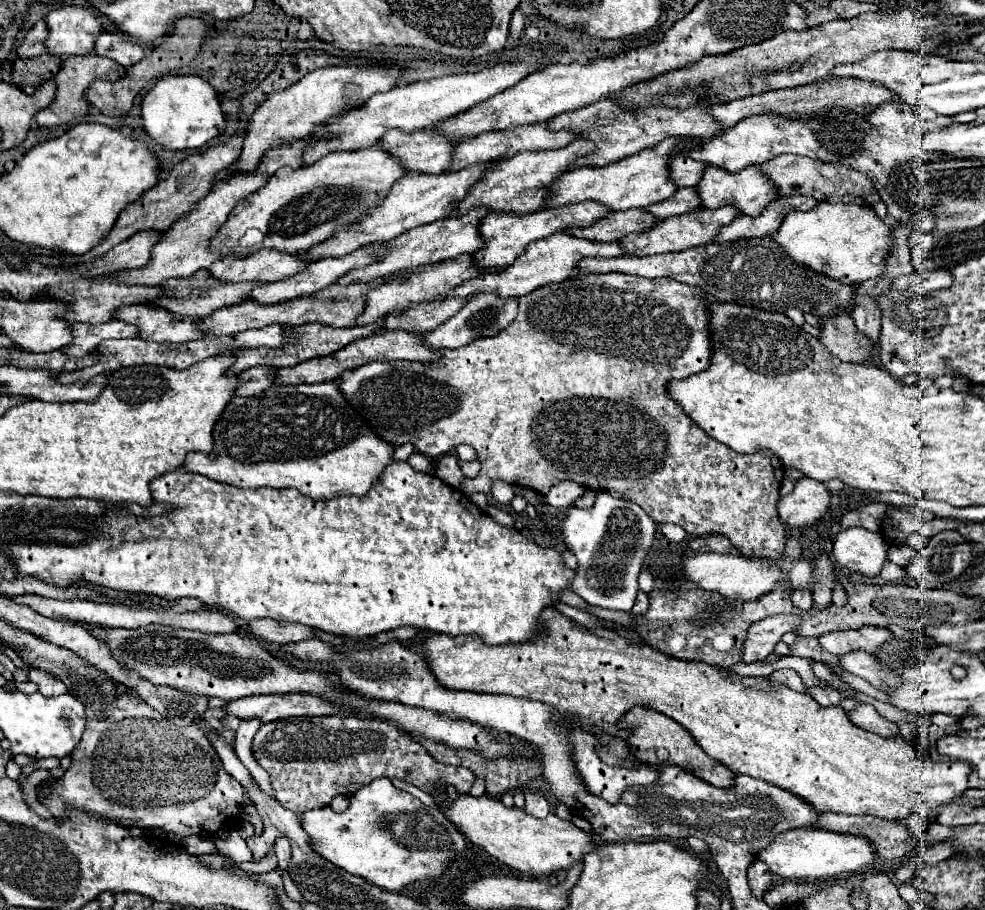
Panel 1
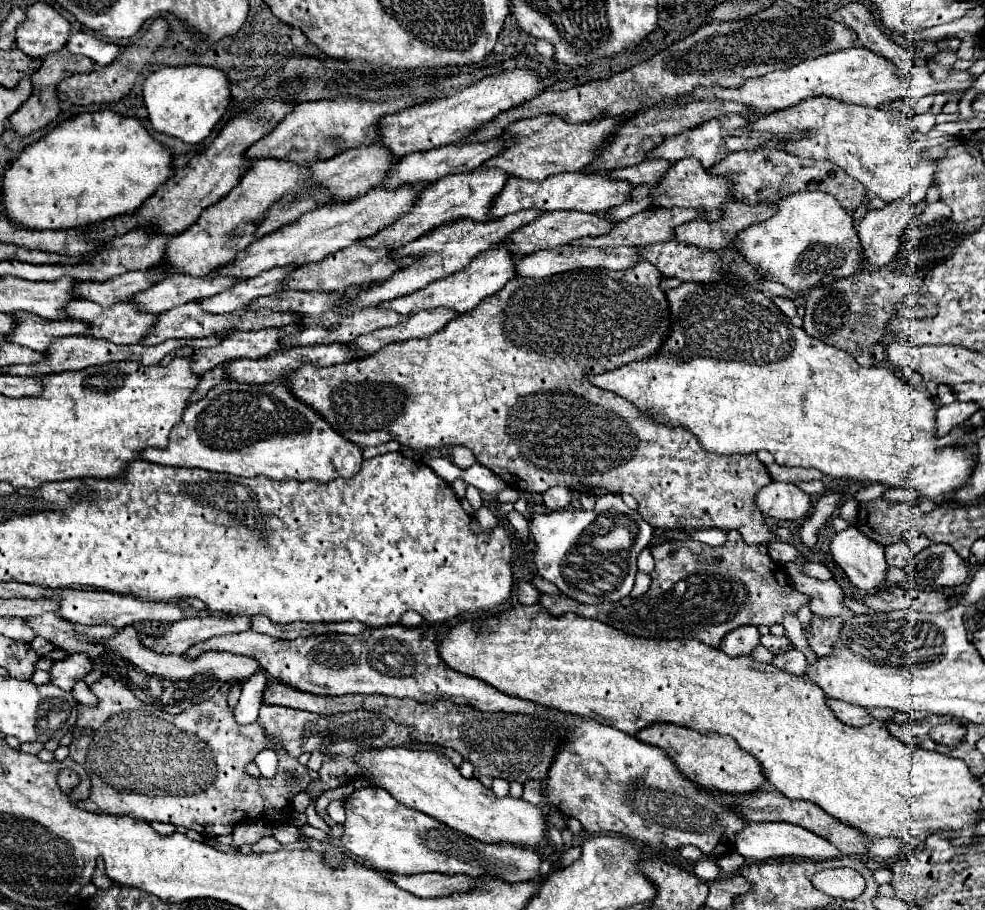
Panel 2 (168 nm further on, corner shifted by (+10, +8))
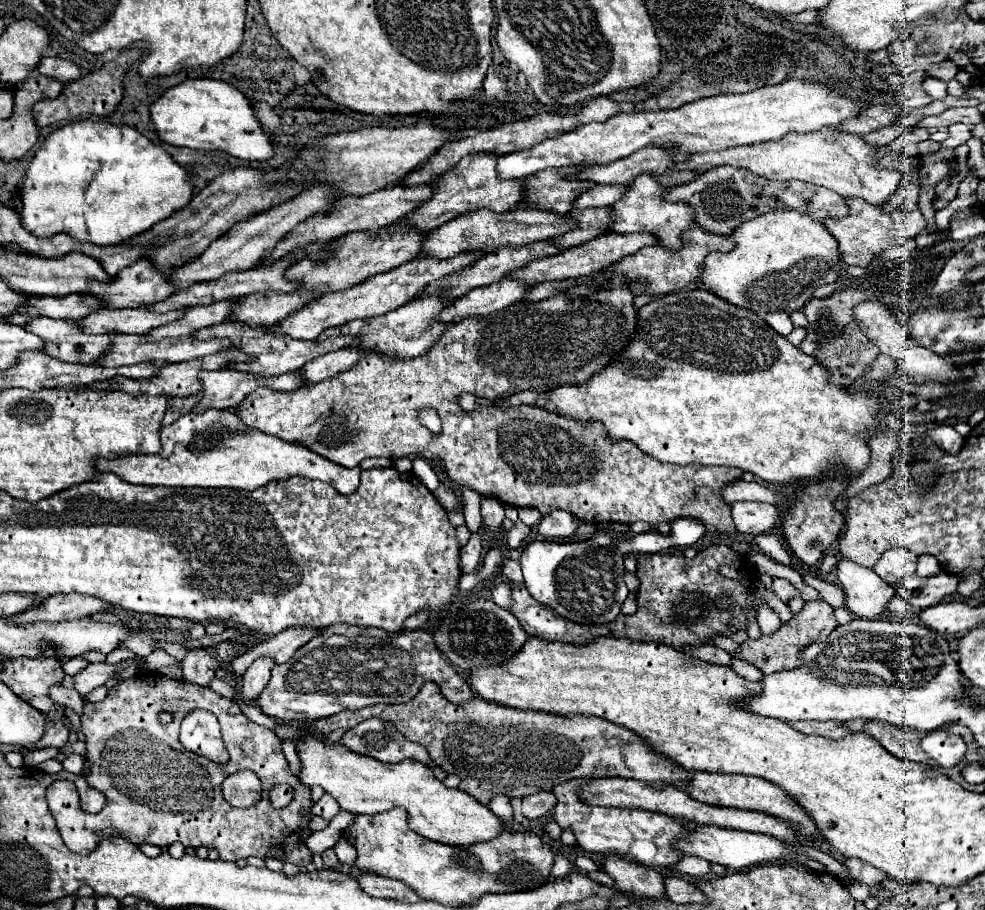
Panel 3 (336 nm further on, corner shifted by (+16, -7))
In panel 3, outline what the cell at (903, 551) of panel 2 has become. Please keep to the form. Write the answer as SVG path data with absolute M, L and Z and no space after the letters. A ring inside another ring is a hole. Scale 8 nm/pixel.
M892 548L880 556L880 560L874 564L874 572L890 586L896 586L900 580L916 574L916 562L916 554L904 548Z

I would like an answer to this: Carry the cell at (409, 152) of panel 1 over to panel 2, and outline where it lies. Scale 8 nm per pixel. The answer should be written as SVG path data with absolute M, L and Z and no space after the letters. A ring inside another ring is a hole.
M374 141L370 145L360 145L354 149L346 149L344 153L326 159L326 161L314 161L310 165L314 177L326 185L332 193L334 201L348 201L352 197L364 195L368 189L376 187L378 181L382 181L382 173L386 173L386 169L390 169L390 165L398 165L400 157L394 157L394 153L390 153L390 149L386 145L382 145L380 141Z

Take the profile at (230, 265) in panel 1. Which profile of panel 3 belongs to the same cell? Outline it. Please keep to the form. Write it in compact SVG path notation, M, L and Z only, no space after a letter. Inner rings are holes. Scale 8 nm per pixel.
M126 308L126 310L96 310L86 318L78 320L76 326L82 332L116 332L116 334L146 334L162 324L174 322L184 316L184 310L172 310L166 314L156 314L146 308Z

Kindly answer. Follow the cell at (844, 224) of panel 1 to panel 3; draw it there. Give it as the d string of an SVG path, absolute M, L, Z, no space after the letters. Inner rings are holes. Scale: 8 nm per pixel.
M768 212L754 220L748 220L746 224L740 224L730 238L734 240L734 250L720 254L708 254L706 262L702 264L702 286L720 296L722 300L728 300L730 304L736 304L740 308L752 310L758 316L764 316L768 312L796 312L800 310L812 296L812 292L818 286L832 284L838 278L838 272L842 268L842 262L838 258L838 242L830 232L824 228L822 222L800 214L800 212Z

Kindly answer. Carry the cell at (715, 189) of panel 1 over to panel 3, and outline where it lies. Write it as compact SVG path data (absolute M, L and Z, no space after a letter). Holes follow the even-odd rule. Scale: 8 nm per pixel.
M650 174L644 176L636 176L636 180L632 180L624 192L624 196L614 202L610 206L610 222L608 222L608 230L616 232L616 234L630 234L630 232L648 232L652 236L658 238L658 244L664 244L664 248L680 248L682 240L680 234L694 222L694 214L692 208L688 204L670 204L666 200L662 200L662 194L666 192L666 188L662 188L658 184L658 180Z

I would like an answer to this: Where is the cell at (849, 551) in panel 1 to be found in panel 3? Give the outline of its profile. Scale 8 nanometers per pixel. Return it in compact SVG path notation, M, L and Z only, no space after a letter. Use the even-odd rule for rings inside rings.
M840 560L836 566L840 586L846 594L846 606L858 618L876 618L894 596L894 588L886 584L874 570L852 560Z

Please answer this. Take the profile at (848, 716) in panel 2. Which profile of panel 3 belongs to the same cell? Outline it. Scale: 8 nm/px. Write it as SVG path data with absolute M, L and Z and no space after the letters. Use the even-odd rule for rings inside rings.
M792 722L790 724L794 730L802 732L802 734L814 734L814 736L824 736L824 738L832 738L838 740L846 734L850 734L848 728L844 728L840 722Z

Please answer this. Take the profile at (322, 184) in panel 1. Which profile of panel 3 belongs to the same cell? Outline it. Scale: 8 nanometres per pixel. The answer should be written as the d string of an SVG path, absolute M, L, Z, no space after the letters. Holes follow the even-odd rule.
M148 260L120 270L112 284L90 284L86 296L96 296L106 308L140 308L144 304L162 302L176 288L164 280L162 272L152 268Z

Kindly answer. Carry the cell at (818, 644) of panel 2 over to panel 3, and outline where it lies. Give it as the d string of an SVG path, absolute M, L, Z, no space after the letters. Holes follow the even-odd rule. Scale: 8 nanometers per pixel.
M822 598L818 600L812 600L812 602L806 602L804 608L794 614L786 624L782 624L774 634L762 634L760 638L752 640L752 638L746 638L740 648L732 654L734 658L742 658L746 660L748 664L756 666L762 674L770 674L770 672L780 672L780 670L790 670L790 668L796 668L800 664L800 652L816 642L816 640L826 640L828 634L838 626L836 618L834 618L834 610L828 602L824 602Z

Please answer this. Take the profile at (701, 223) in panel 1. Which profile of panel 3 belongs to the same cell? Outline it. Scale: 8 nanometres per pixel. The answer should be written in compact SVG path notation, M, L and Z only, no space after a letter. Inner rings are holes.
M606 232L604 236L596 236L596 240L588 240L588 244L580 244L568 250L562 250L554 256L542 258L542 260L534 260L532 264L516 270L516 272L508 272L508 276L516 276L518 280L526 280L528 286L540 284L540 282L554 282L554 280L568 280L568 278L578 278L578 276L588 276L592 272L602 270L604 266L610 266L618 260L622 260L624 256L636 254L640 248L656 244L658 240L652 234L614 234L614 232Z

